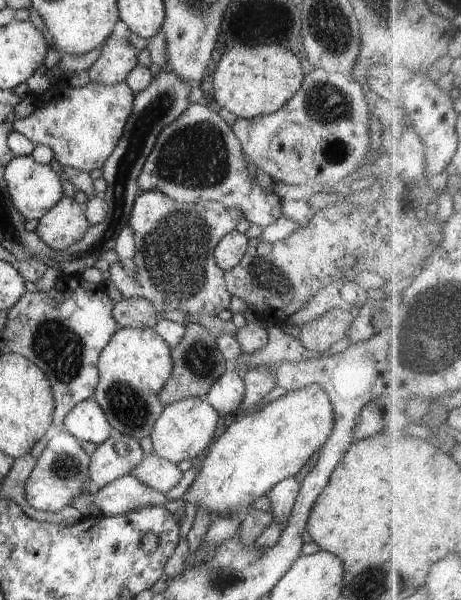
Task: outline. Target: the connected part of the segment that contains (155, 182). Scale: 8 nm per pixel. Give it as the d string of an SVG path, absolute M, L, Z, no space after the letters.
M190 103L174 122L159 132L152 152L137 178L137 186L143 191L161 192L179 203L196 204L201 200L207 200L223 204L226 208L237 208L243 212L243 217L251 225L256 224L262 229L282 217L280 198L276 197L271 188L262 188L249 176L241 144L233 134L231 126L228 126L217 112L209 110L207 105Z

